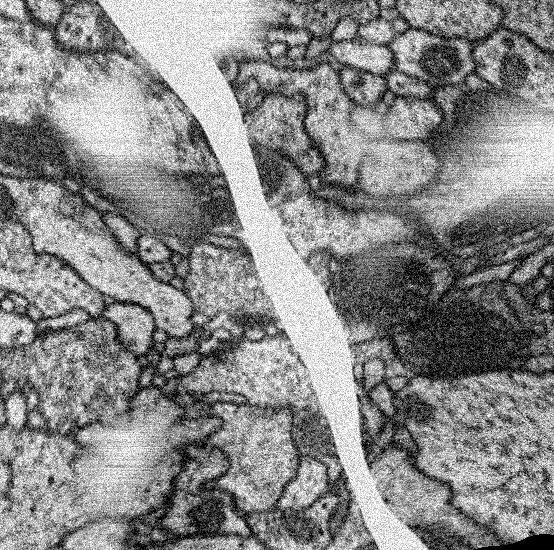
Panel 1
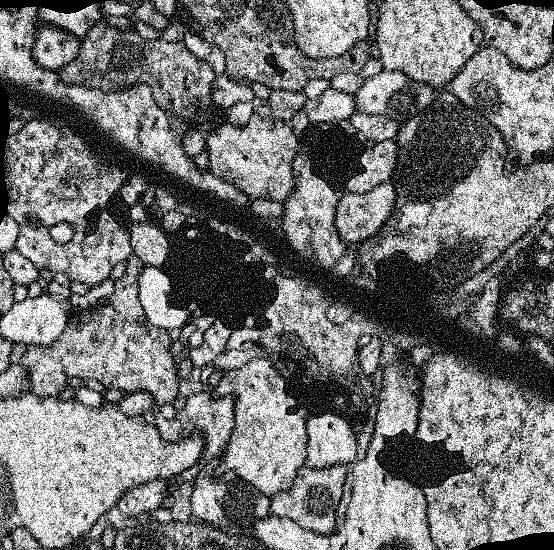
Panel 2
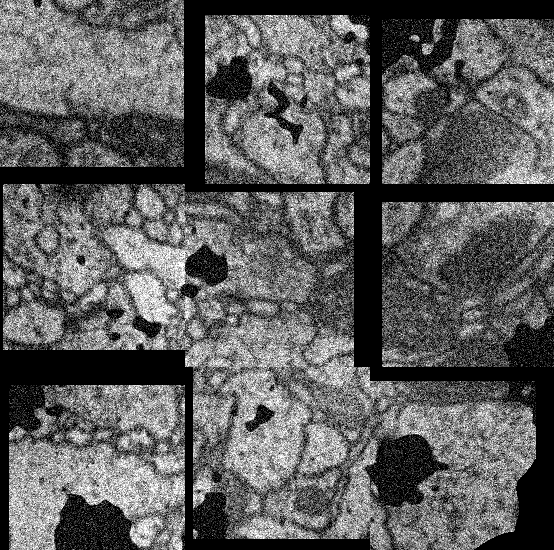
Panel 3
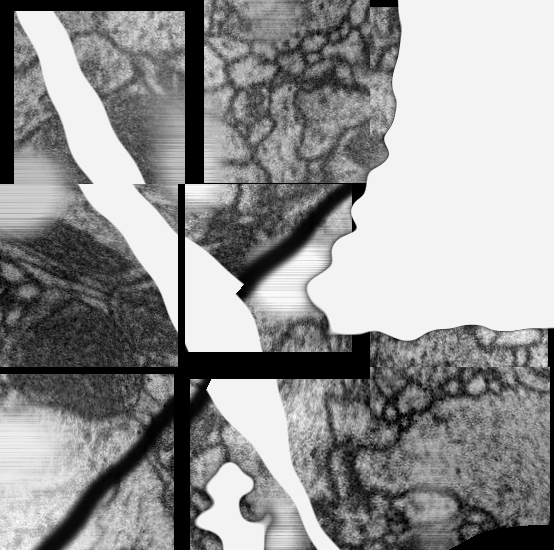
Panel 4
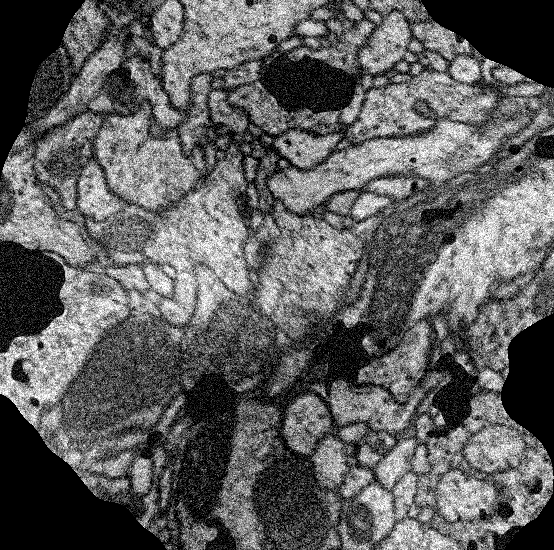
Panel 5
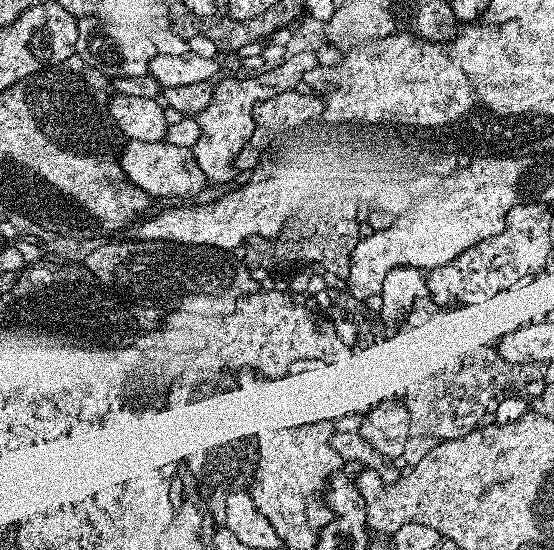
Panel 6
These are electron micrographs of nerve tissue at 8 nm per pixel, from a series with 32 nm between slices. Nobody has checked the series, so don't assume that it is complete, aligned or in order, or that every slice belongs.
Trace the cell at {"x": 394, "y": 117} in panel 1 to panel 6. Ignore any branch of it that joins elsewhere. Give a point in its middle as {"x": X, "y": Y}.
{"x": 139, "y": 119}

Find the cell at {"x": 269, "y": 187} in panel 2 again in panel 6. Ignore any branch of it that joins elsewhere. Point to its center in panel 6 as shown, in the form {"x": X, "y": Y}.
{"x": 275, "y": 116}

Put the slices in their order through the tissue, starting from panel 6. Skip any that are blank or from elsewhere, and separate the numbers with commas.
6, 1, 5, 4, 3, 2

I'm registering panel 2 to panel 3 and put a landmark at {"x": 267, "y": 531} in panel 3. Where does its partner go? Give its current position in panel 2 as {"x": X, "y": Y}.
{"x": 272, "y": 535}

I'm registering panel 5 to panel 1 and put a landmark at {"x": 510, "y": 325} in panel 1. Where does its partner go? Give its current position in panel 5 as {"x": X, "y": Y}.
{"x": 97, "y": 432}

